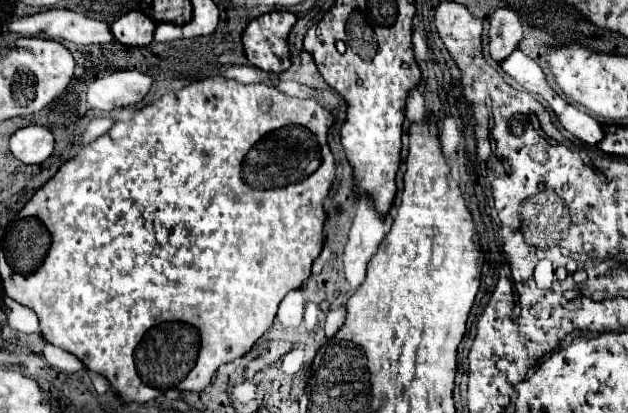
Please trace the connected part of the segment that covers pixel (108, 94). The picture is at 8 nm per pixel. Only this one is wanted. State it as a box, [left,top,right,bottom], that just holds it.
[87,70,151,110]

